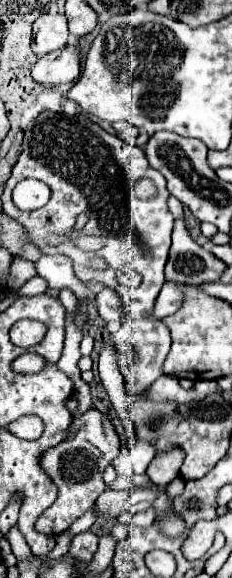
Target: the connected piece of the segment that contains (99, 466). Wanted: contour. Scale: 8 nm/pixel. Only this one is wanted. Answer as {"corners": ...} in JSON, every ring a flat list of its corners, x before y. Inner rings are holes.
{"corners":[[91,408,83,414,75,414,69,426,69,436,55,448,49,448,41,456,41,468,59,488,59,496,35,522,35,530,47,536,57,536,65,532,77,518,81,518,97,500,101,492,107,490,103,482,105,468,119,454,119,438,113,424,97,410]]}

